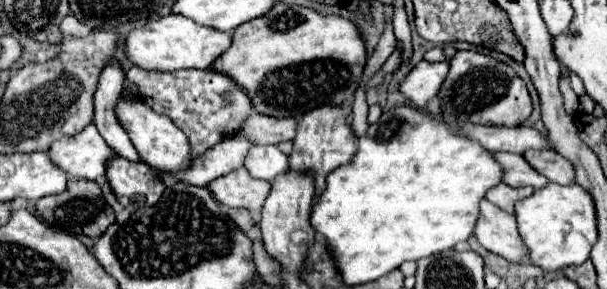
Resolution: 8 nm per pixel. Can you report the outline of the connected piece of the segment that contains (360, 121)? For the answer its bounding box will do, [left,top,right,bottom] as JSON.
[351,82,369,138]

